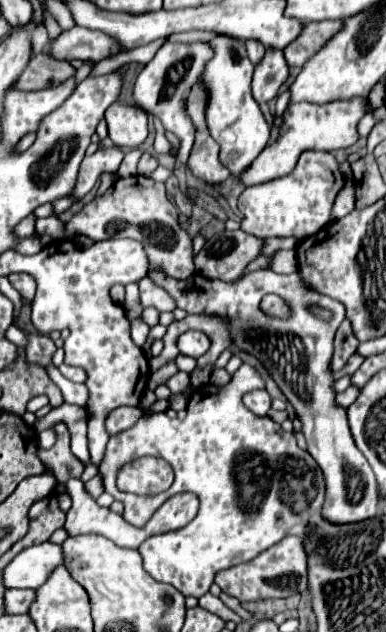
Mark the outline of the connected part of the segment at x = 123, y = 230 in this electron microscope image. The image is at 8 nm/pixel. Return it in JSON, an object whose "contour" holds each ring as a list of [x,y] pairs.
{"contour":[[[130,176],[130,178],[116,178],[116,182],[108,188],[108,192],[90,204],[86,204],[68,224],[66,236],[84,234],[98,240],[110,238],[132,238],[142,242],[148,258],[150,270],[164,268],[170,276],[178,280],[186,280],[194,274],[192,262],[192,238],[178,226],[178,208],[168,200],[166,188],[162,182],[154,182],[144,176]]]}

